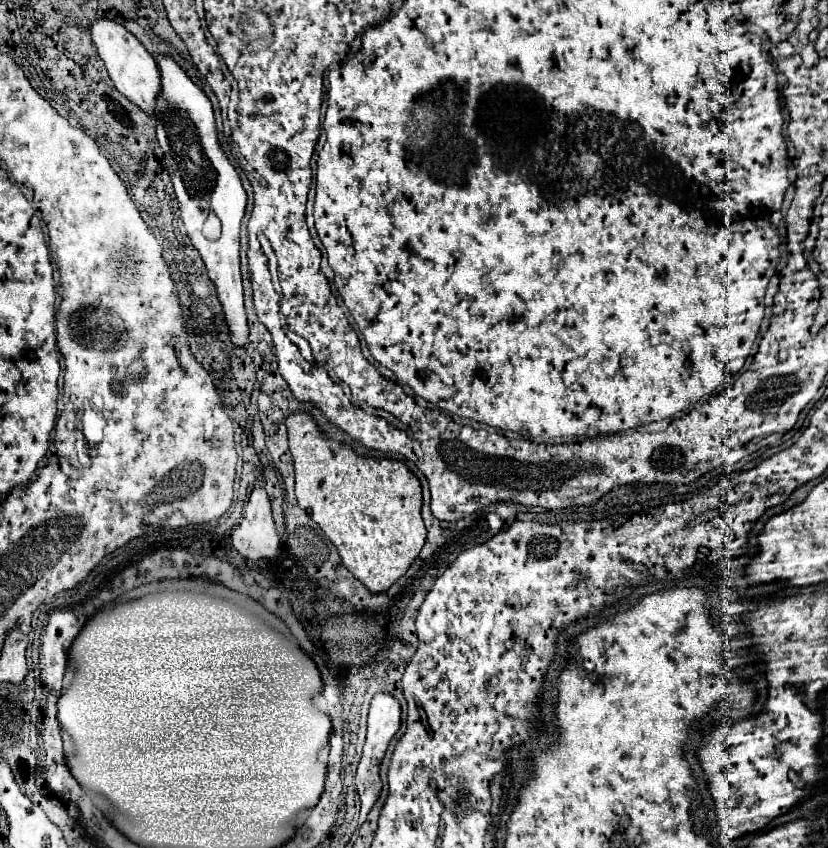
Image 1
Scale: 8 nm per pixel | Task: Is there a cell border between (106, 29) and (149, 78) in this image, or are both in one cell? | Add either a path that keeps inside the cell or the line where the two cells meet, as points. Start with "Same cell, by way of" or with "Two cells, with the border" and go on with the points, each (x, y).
Same cell, by way of (108, 45)

